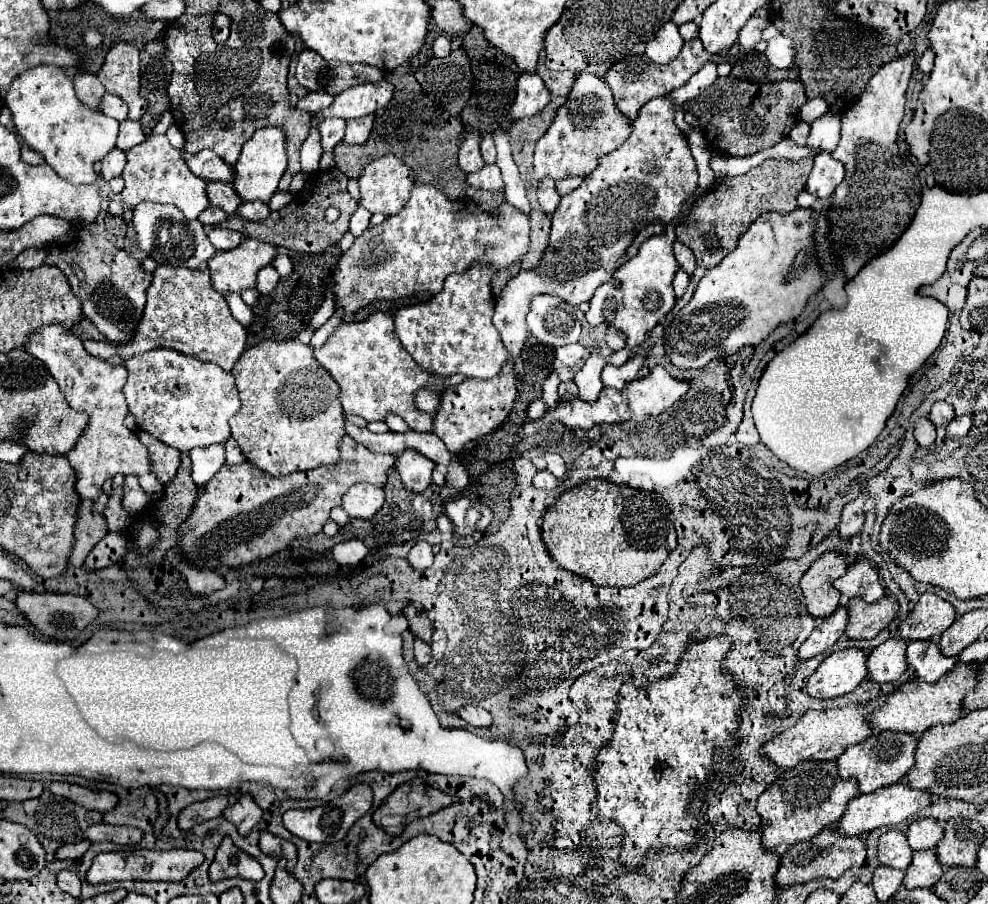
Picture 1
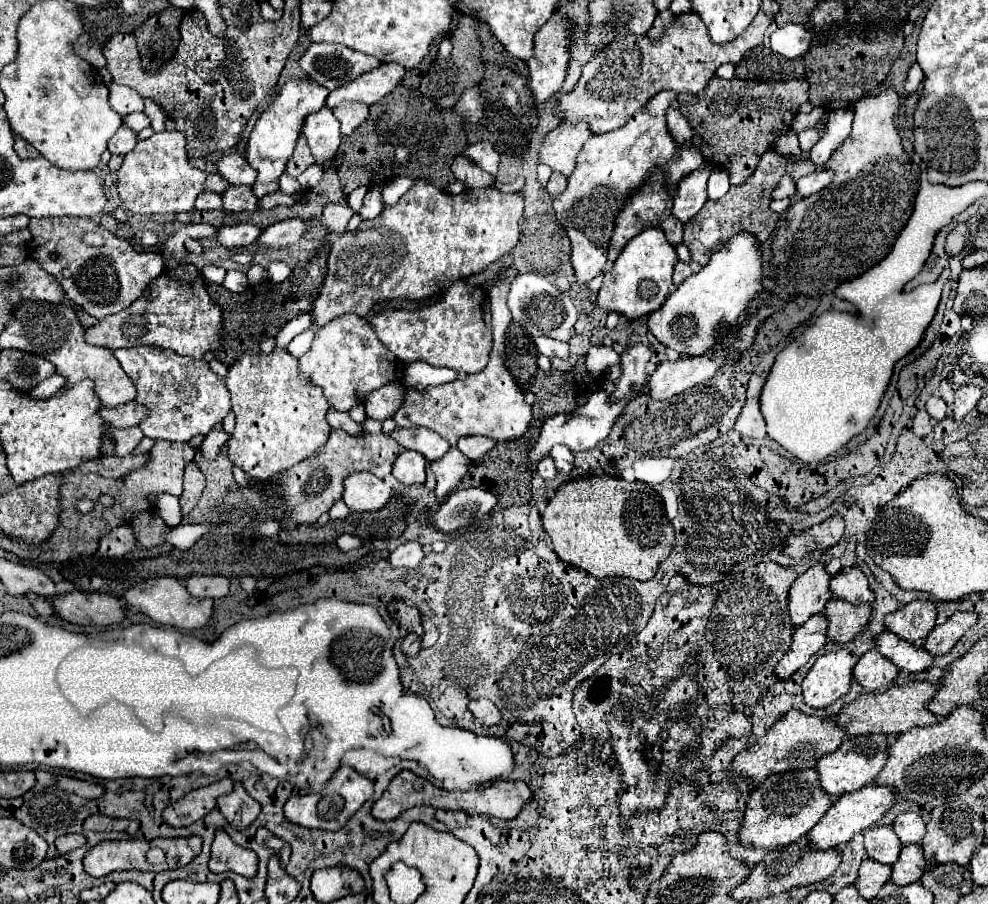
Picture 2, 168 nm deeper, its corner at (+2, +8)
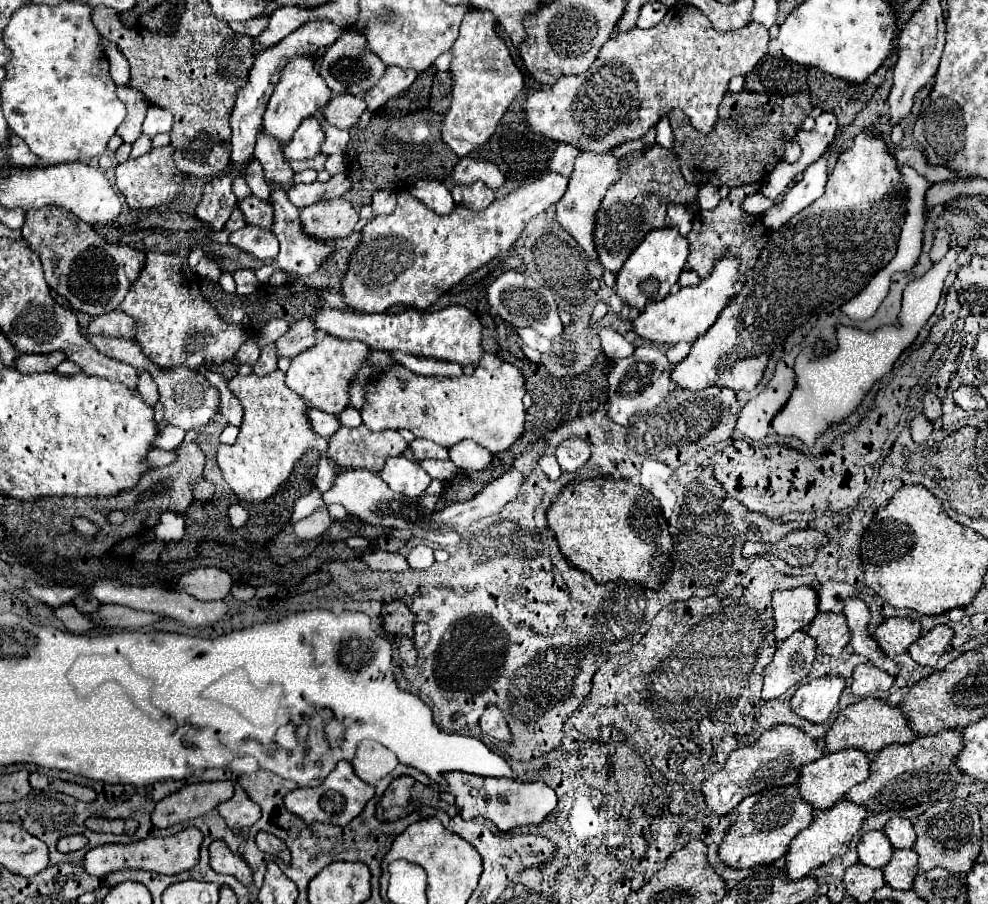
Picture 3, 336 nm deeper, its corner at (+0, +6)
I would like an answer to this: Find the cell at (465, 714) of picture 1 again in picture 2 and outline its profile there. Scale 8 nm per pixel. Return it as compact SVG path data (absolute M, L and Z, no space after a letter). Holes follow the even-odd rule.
M475 699L469 703L469 709L483 727L493 727L493 725L499 725L501 721L499 709L489 699Z

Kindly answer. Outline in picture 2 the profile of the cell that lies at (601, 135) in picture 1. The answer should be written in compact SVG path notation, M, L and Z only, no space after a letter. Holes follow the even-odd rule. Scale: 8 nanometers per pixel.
M585 121L577 125L559 125L545 137L539 161L553 171L569 177L575 169L577 153L591 135L593 133Z

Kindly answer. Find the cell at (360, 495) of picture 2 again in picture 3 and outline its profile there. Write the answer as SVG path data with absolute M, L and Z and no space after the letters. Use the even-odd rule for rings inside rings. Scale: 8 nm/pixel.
M355 469L355 471L345 471L341 473L333 487L329 491L325 491L323 495L325 505L333 505L339 503L343 505L351 515L371 523L371 525L383 525L383 527L397 527L397 529L409 529L413 531L413 525L417 523L417 519L421 519L423 515L429 515L429 511L425 507L421 507L419 499L407 497L403 493L395 493L377 473L371 473L367 469Z

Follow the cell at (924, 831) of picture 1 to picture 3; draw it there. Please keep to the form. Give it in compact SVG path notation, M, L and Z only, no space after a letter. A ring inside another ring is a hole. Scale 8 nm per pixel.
M893 817L885 825L885 835L891 839L891 845L897 849L911 849L915 843L915 829L913 823L905 817Z

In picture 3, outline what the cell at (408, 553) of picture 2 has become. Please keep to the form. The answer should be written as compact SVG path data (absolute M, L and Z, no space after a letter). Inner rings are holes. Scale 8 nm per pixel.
M373 551L363 555L363 561L377 571L407 571L409 563L401 553L387 553L387 551Z

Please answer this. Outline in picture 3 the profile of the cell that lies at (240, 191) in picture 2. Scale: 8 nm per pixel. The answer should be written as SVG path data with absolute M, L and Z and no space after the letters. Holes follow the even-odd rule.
M245 197L239 201L239 207L243 209L243 215L251 225L269 229L273 225L273 207L267 201L261 201L257 197Z

